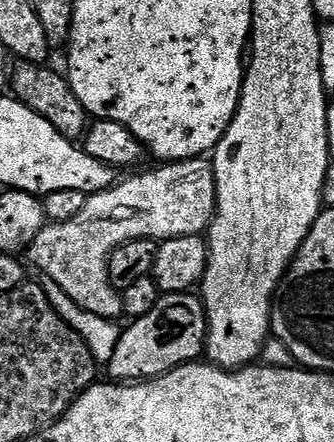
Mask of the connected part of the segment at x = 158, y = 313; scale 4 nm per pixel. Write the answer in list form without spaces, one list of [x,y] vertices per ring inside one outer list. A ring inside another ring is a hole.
[[[194,292],[162,294],[157,307],[153,307],[153,311],[149,311],[149,315],[134,318],[128,325],[131,326],[128,329],[126,326],[120,332],[117,351],[113,351],[113,359],[106,362],[105,365],[105,369],[115,376],[112,378],[116,382],[149,381],[182,365],[198,362],[204,356],[207,344],[207,311],[203,308],[202,296],[196,295]]]

